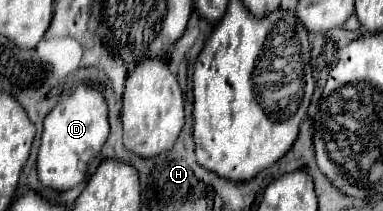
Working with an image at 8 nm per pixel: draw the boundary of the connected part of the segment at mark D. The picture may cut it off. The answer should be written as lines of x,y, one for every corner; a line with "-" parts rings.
85,81
69,97
59,101
43,121
43,137
37,155
39,181
55,191
67,191
81,183
87,173
87,165
101,151
107,135
107,103
95,85

